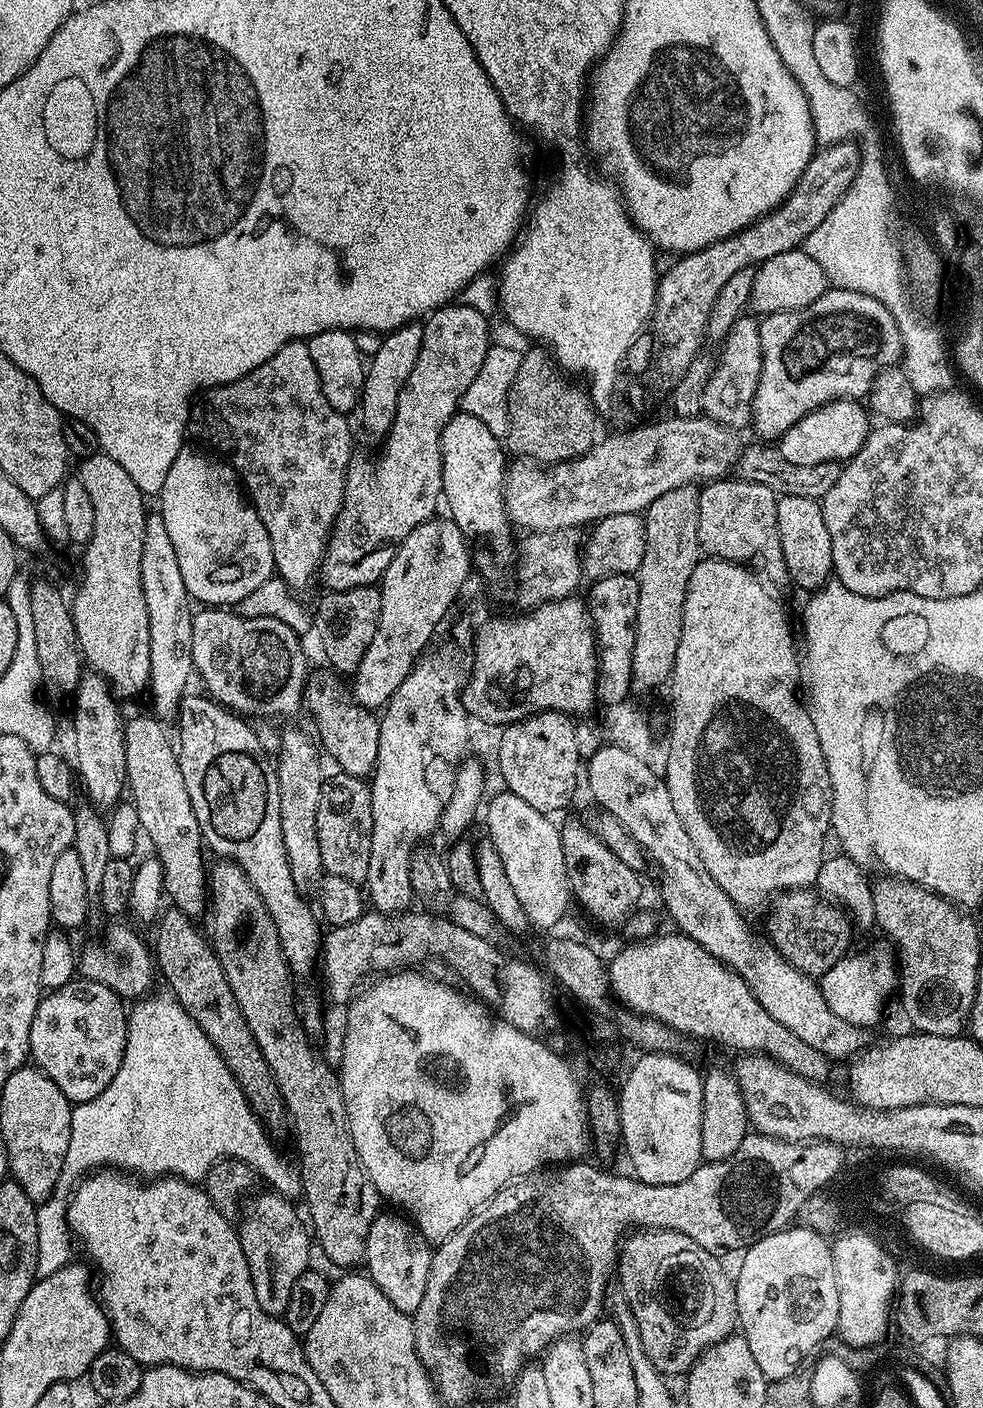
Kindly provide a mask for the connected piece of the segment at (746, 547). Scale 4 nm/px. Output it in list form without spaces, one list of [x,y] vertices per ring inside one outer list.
[[[725,478],[705,483],[700,488],[698,502],[698,538],[701,549],[709,557],[718,560],[755,566],[773,585],[787,585],[786,558],[782,558],[782,542],[778,534],[777,499],[777,492],[758,482]]]

